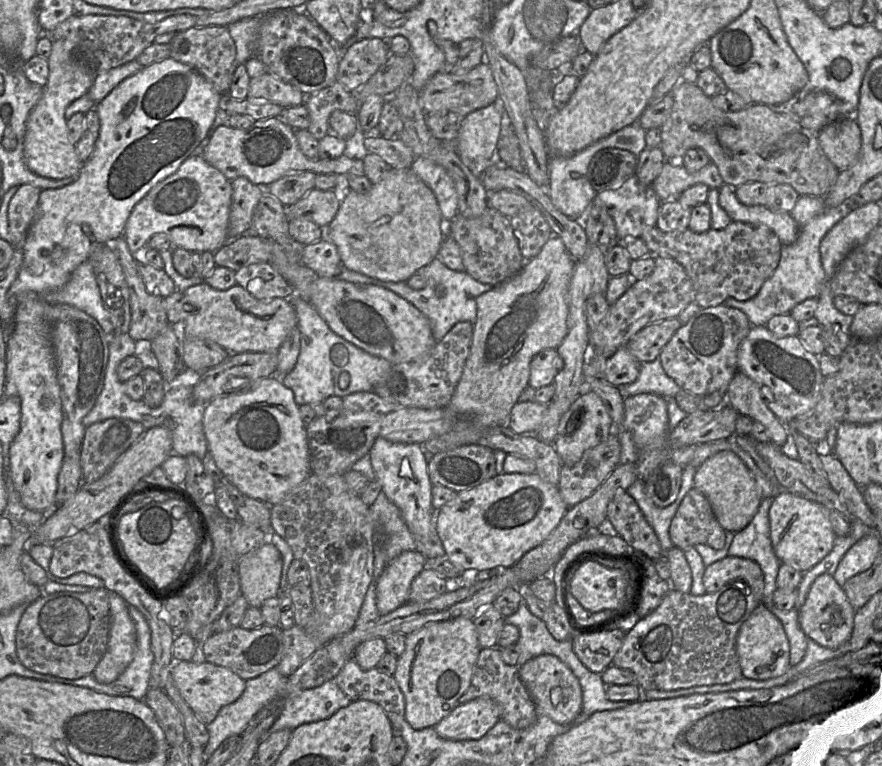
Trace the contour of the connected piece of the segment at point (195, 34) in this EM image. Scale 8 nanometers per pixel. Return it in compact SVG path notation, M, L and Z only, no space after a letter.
M226 26L193 27L178 32L169 43L170 57L195 69L222 96L227 95L236 62L236 46Z

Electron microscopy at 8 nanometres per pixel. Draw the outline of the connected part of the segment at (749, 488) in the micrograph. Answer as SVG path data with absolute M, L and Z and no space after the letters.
M720 451L709 457L696 470L694 487L708 499L714 514L725 531L740 532L753 520L762 498L757 492L753 474L733 451Z

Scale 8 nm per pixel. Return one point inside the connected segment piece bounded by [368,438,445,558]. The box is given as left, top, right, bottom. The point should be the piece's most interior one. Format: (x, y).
(401, 469)

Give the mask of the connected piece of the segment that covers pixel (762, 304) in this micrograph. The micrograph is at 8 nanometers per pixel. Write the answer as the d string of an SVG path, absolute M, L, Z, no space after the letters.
M800 195L790 215L799 226L799 235L790 245L782 245L779 264L758 294L745 301L727 298L723 304L744 312L752 326L765 326L777 315L790 314L791 310L811 298L817 298L824 284L828 282L821 262L820 244L825 235L851 212L846 203L828 207L825 197Z

